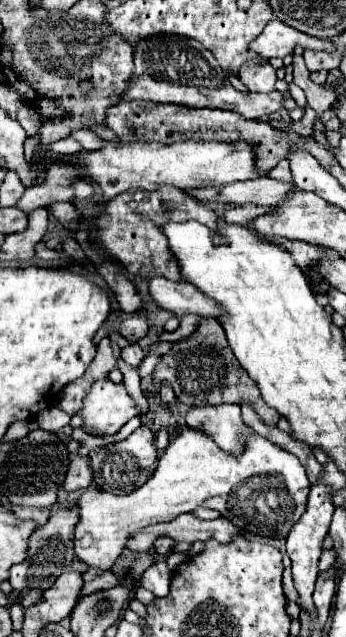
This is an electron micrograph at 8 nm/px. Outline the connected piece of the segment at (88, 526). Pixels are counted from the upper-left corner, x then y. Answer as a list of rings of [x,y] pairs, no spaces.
[[[185,428],[175,440],[171,440],[167,450],[159,458],[153,476],[141,488],[123,496],[109,494],[95,486],[89,486],[87,490],[81,492],[77,500],[79,522],[75,526],[75,554],[87,566],[97,566],[103,570],[111,568],[133,532],[147,528],[151,524],[169,522],[171,518],[183,512],[191,512],[197,506],[217,510],[223,518],[229,518],[235,526],[241,526],[249,536],[257,536],[257,538],[279,536],[285,540],[289,530],[297,524],[297,520],[303,514],[303,490],[309,490],[309,480],[299,458],[271,444],[263,436],[253,434],[245,446],[243,456],[237,460],[237,458],[231,458],[227,452],[223,452],[207,434]]]

